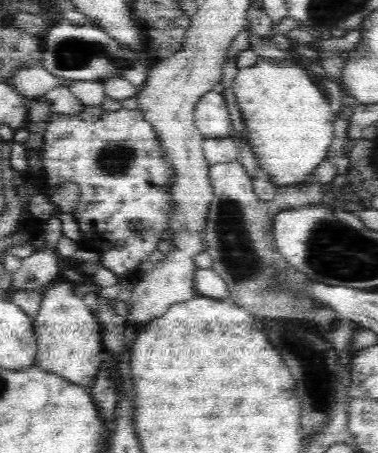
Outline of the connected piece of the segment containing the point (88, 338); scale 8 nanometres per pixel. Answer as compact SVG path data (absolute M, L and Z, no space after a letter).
M55 280L44 289L41 306L34 318L37 339L37 356L34 364L90 390L98 370L109 362L109 356L105 355L101 325L89 305L85 304L84 295L75 291L76 285L68 280Z

